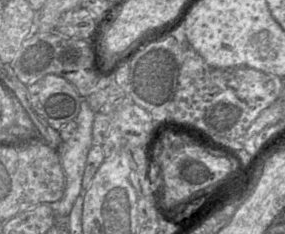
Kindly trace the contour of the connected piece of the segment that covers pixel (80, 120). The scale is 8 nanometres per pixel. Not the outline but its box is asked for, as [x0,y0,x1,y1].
[48,99,95,217]

